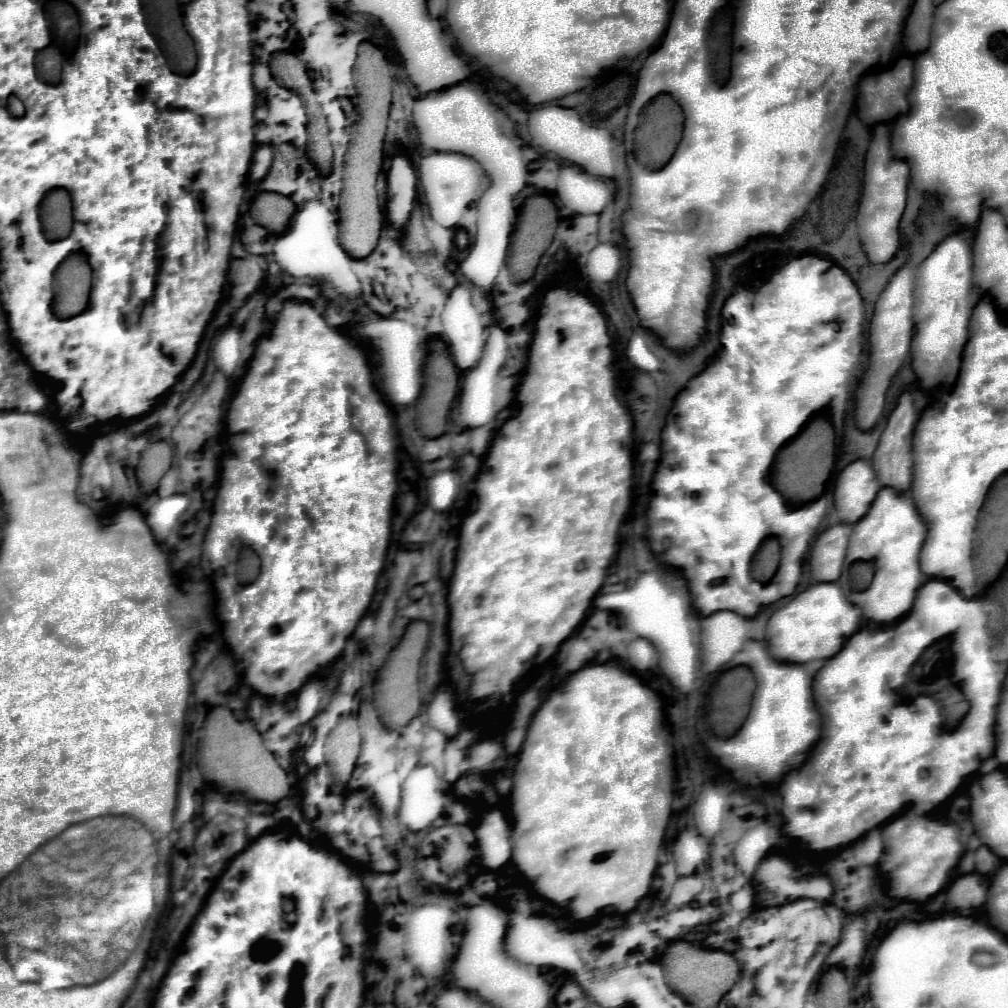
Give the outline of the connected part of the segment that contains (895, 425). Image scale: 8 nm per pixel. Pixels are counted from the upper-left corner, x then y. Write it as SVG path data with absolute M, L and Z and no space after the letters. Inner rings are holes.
M903 392L897 400L895 410L891 412L887 426L879 438L879 446L873 454L875 462L875 472L879 474L881 486L895 486L895 490L907 490L911 486L911 442L913 442L913 428L917 422L915 406L913 406L913 396L909 392Z

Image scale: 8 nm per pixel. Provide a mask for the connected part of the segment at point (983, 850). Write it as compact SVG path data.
M979 846L979 850L975 852L975 872L991 876L997 864L999 864L999 856L991 852L987 846Z

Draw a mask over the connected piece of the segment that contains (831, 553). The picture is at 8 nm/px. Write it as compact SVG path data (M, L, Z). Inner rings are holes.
M843 522L829 526L825 532L819 534L809 558L813 578L841 576L849 534L851 534L851 524L843 524Z

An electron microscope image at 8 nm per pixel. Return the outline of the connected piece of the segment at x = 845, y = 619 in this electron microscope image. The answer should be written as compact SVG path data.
M817 582L809 584L797 596L785 600L777 610L773 610L767 620L765 642L771 646L775 658L791 658L791 662L825 660L843 646L843 638L853 634L859 624L861 608L845 596L839 582Z

